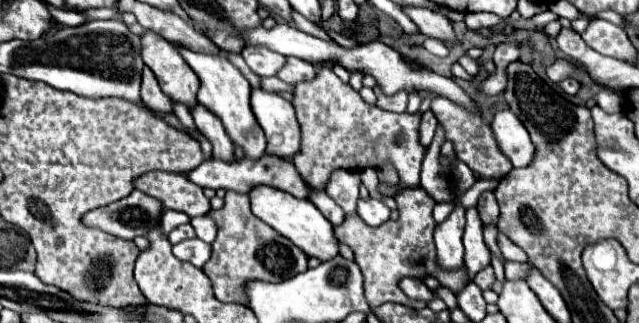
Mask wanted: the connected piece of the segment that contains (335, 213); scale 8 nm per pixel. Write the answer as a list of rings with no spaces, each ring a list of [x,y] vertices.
[[[313,189],[311,191],[311,197],[309,201],[315,203],[315,207],[333,223],[333,225],[341,225],[343,219],[345,219],[345,213],[343,209],[325,193],[325,191],[319,191],[319,189]]]

